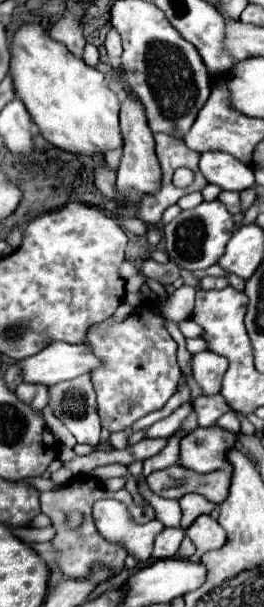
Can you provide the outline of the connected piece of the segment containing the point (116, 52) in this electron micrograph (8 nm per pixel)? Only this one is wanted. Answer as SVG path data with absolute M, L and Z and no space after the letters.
M114 28L108 32L104 48L106 48L106 54L110 60L118 60L122 56L122 38L116 34Z

